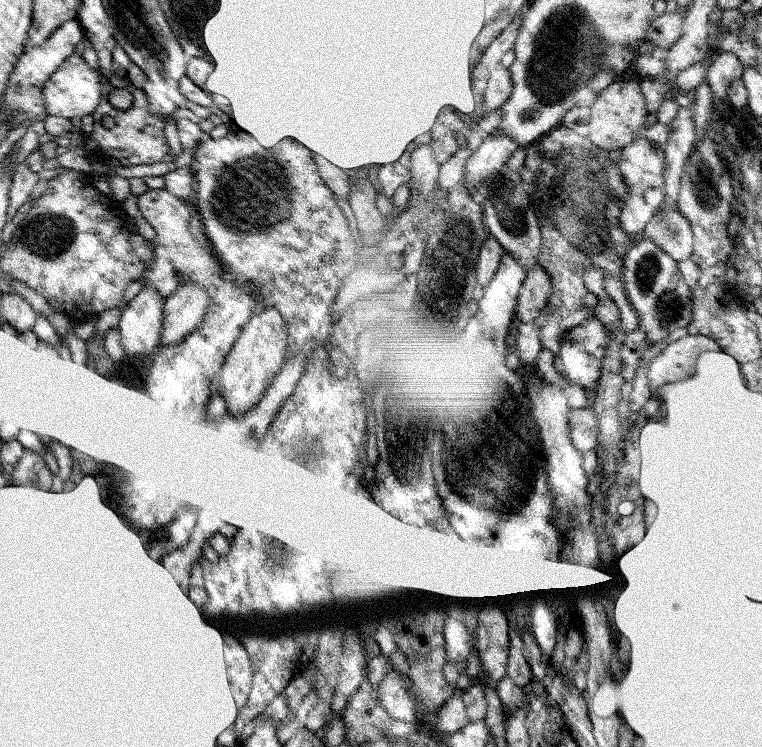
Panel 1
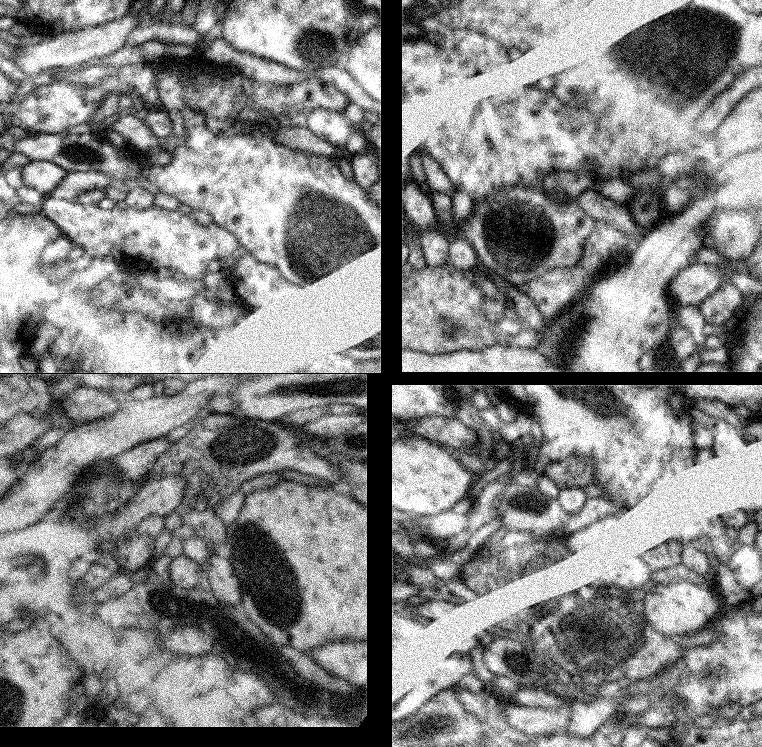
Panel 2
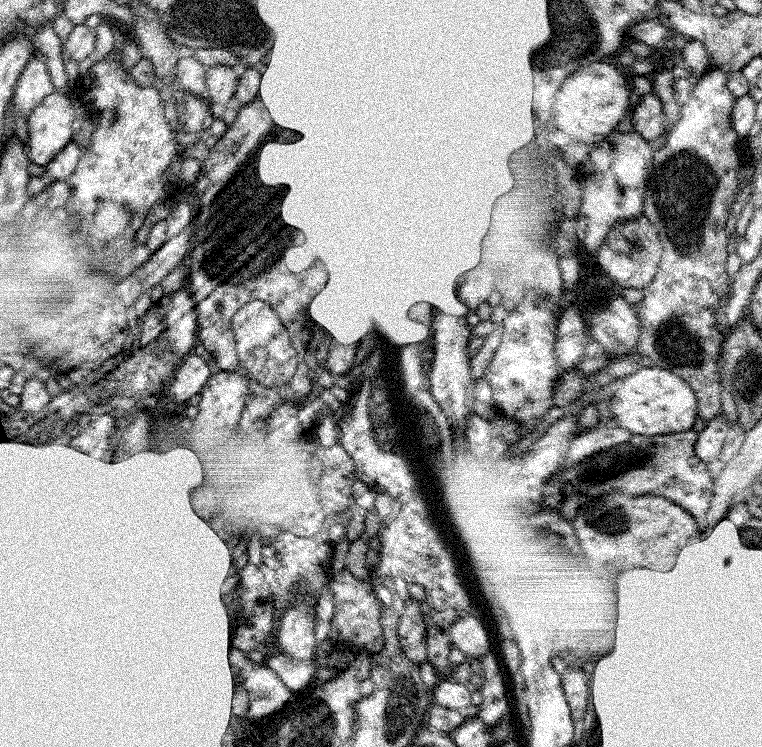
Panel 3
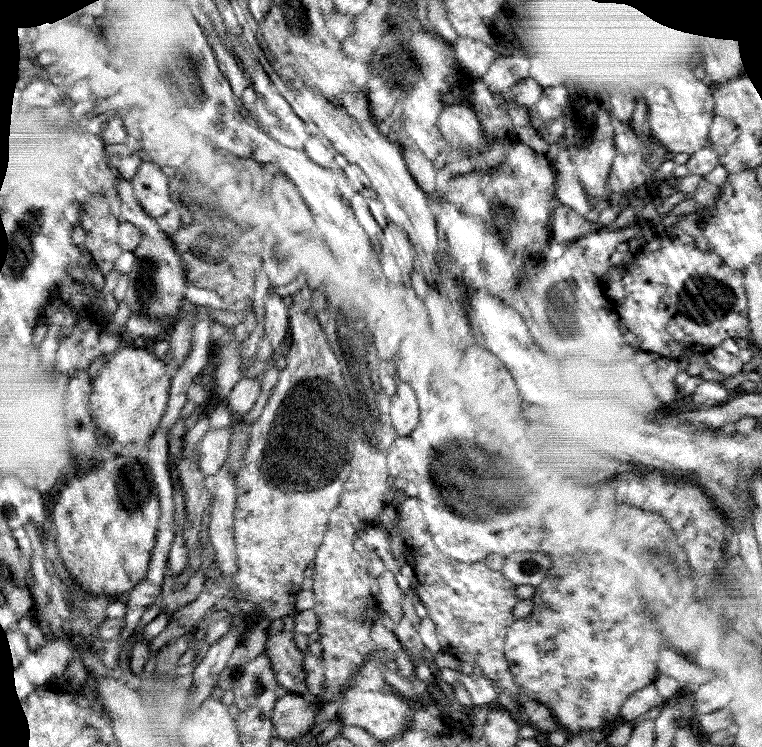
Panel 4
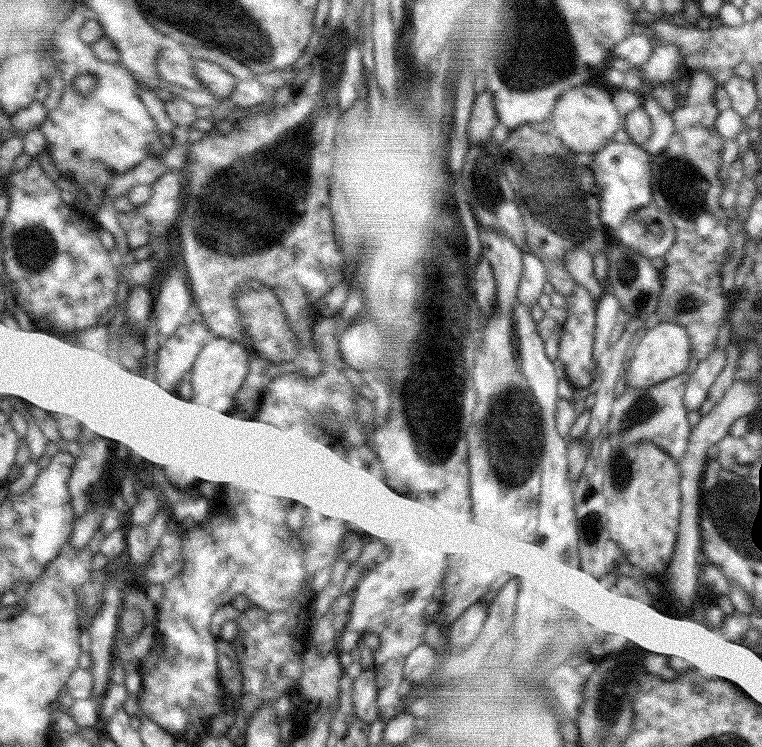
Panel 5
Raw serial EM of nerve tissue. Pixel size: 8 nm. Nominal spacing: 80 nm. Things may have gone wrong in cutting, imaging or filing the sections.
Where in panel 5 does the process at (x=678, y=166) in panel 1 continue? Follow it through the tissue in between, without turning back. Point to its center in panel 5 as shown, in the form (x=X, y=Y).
(x=662, y=131)

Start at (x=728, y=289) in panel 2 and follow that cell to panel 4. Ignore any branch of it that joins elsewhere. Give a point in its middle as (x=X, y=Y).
(x=660, y=374)

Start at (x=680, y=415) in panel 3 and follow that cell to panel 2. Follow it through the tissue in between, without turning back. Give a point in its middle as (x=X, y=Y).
(x=418, y=478)

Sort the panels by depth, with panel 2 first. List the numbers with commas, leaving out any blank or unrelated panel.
2, 4, 1, 5, 3

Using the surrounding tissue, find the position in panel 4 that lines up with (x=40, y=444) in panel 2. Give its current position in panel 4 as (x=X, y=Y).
(x=432, y=318)

